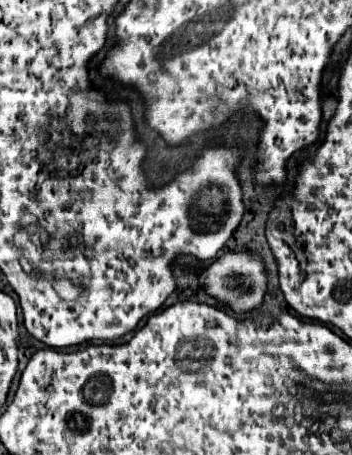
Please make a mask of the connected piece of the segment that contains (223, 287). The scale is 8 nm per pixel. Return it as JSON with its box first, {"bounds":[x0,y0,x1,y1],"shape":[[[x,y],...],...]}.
{"bounds":[200,251,268,315],"shape":[[[230,251],[226,255],[222,255],[208,269],[204,269],[200,273],[200,277],[204,279],[206,293],[210,293],[218,301],[224,301],[236,315],[250,313],[252,309],[256,309],[262,303],[262,299],[266,295],[268,277],[262,271],[262,261],[258,257],[252,257],[248,251]]]}

